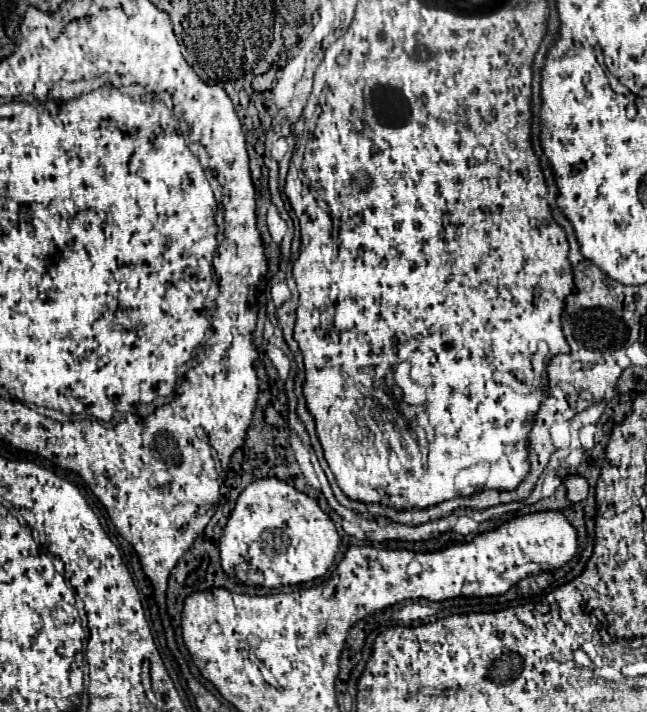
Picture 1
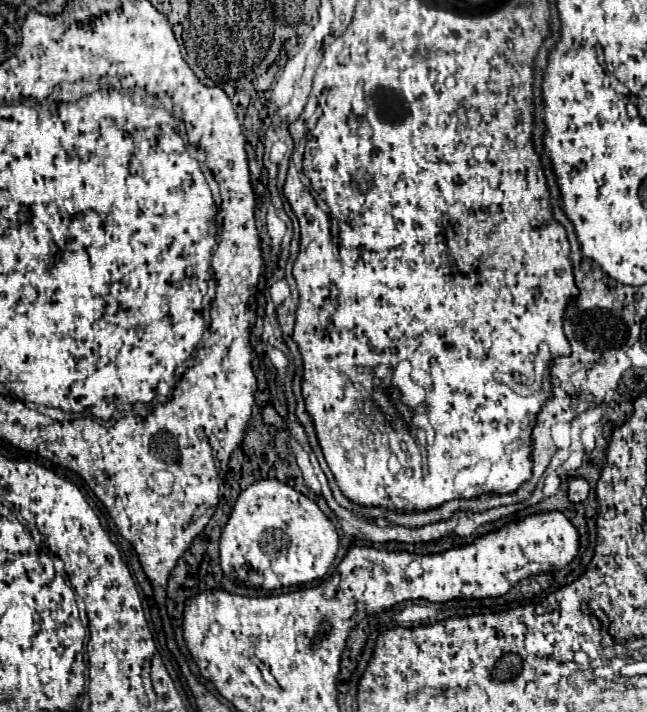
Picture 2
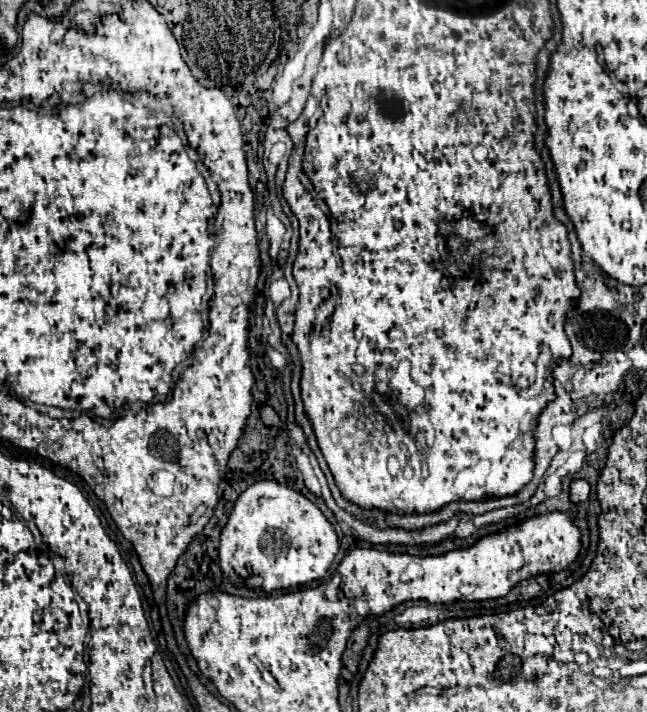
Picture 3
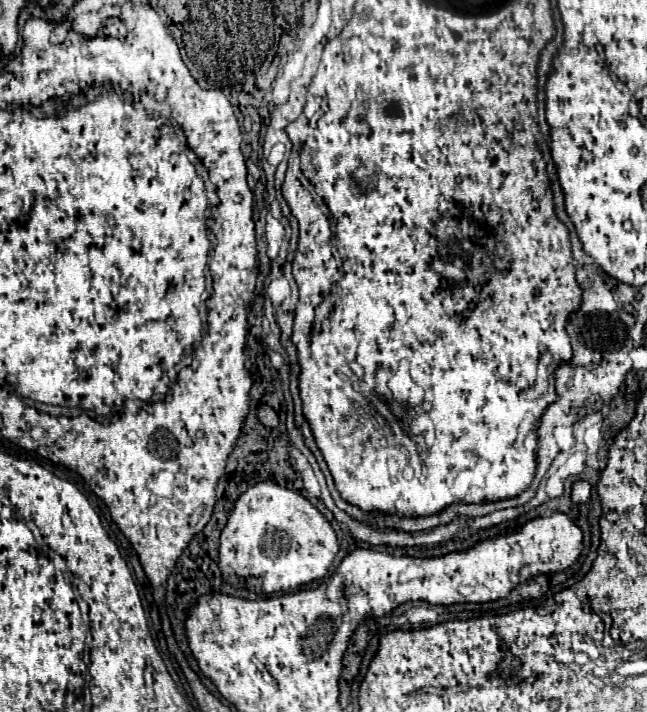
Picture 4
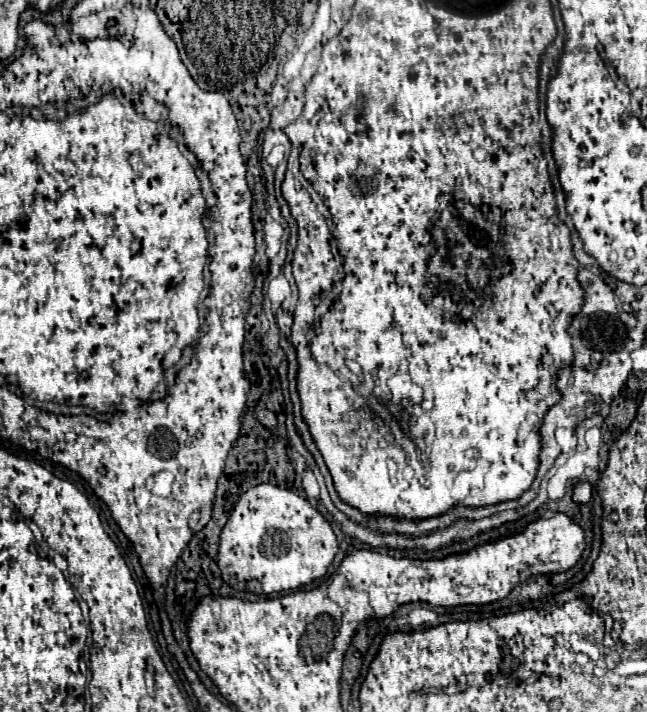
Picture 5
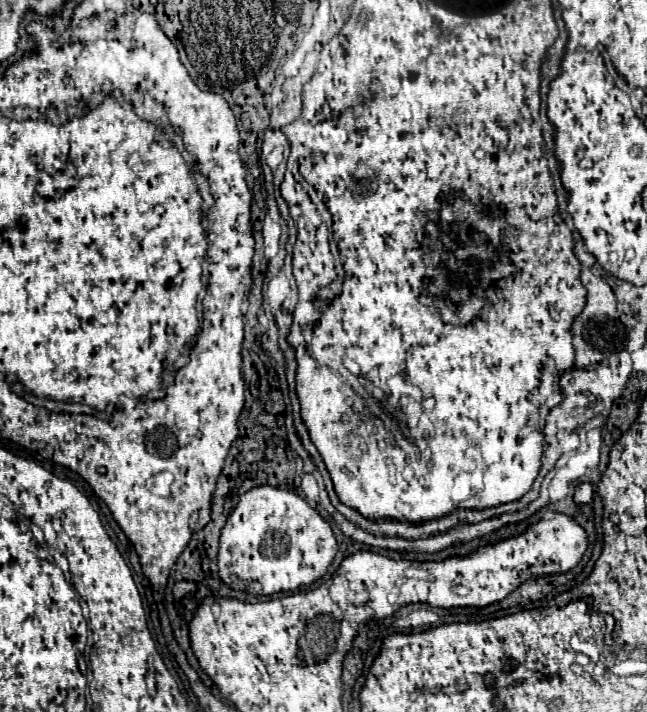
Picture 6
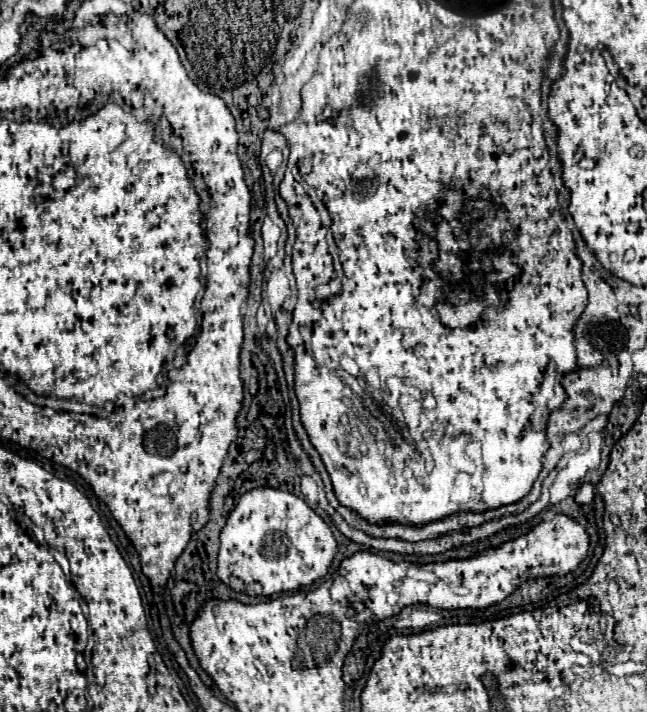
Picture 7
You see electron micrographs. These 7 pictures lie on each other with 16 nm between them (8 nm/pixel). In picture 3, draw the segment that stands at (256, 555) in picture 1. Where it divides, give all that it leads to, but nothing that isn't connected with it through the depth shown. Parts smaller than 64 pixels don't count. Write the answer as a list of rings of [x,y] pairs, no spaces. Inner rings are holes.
[[[264,480],[238,496],[220,536],[220,568],[234,586],[244,586],[244,580],[256,574],[262,576],[264,592],[290,590],[322,578],[338,548],[332,524],[306,496],[274,480]]]

